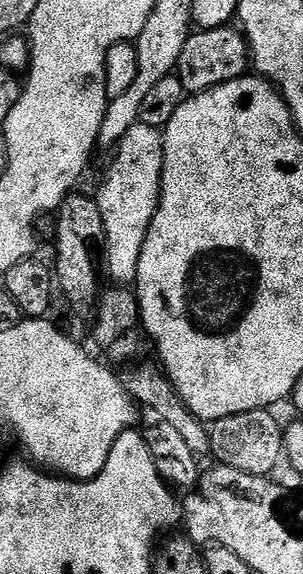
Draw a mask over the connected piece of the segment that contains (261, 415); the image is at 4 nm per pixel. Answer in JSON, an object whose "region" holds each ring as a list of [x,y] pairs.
{"region":[[[260,408],[212,421],[209,428],[209,452],[214,456],[212,459],[218,464],[243,470],[243,474],[272,477],[285,451],[283,424],[273,414],[270,409]]]}

